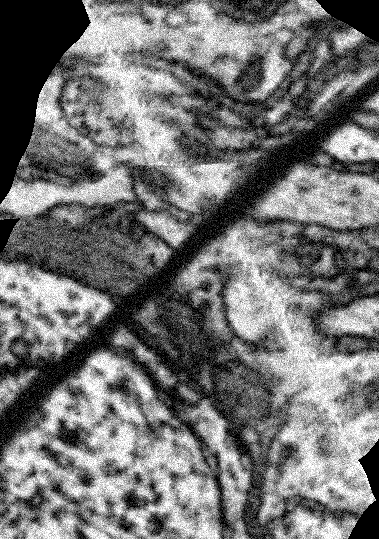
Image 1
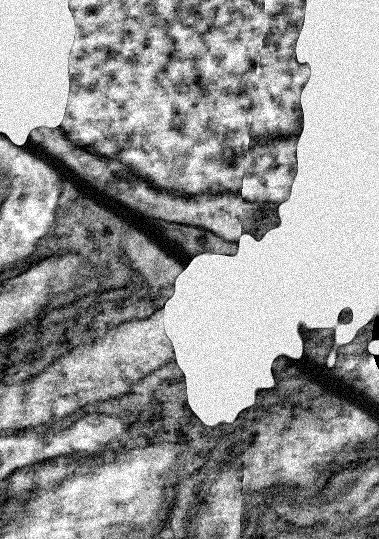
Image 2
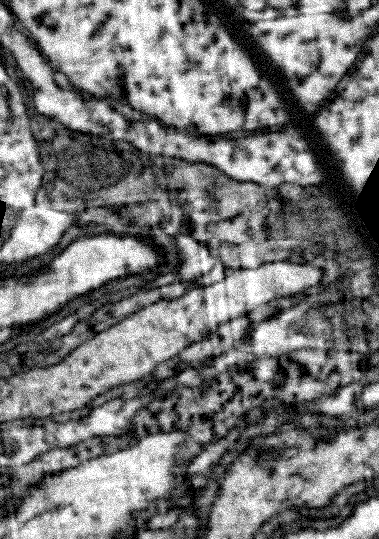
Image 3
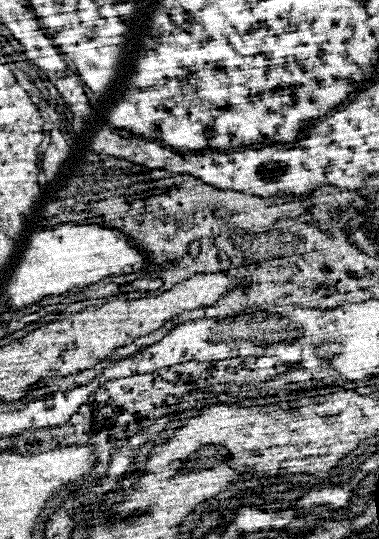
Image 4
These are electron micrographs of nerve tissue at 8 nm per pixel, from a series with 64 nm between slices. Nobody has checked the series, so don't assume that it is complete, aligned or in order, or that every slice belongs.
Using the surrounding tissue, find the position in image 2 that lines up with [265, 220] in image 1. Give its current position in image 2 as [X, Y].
[120, 330]

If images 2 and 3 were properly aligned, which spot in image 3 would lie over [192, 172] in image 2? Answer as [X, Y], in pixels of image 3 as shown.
[204, 111]

